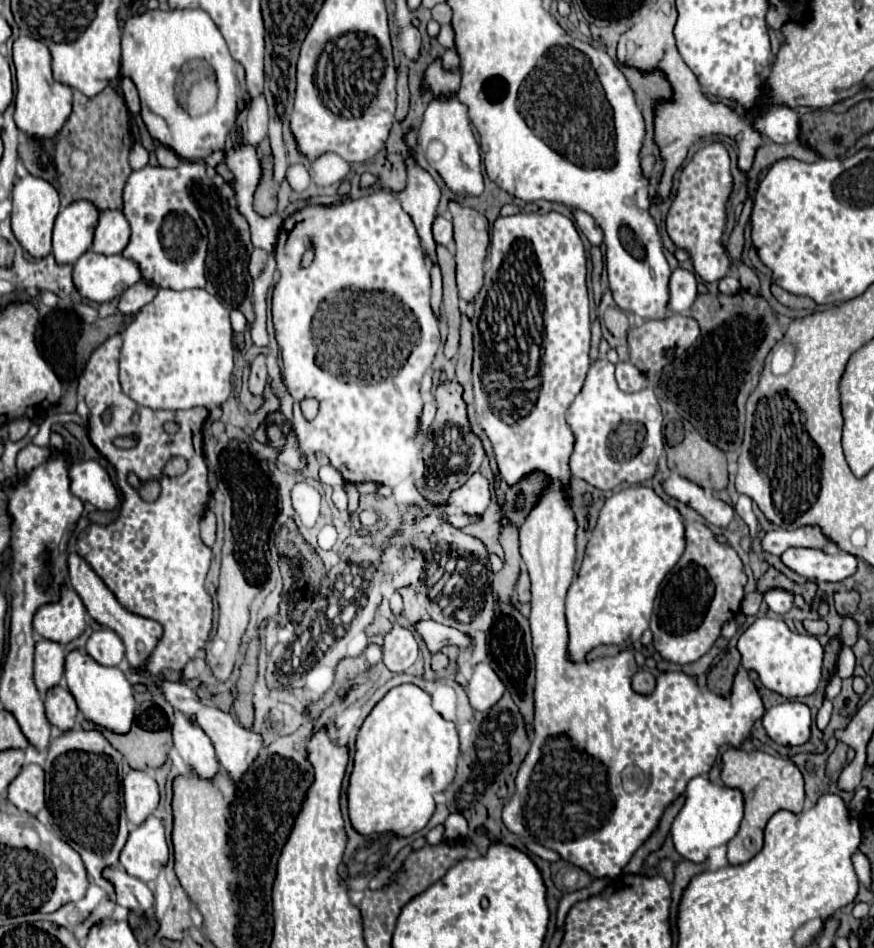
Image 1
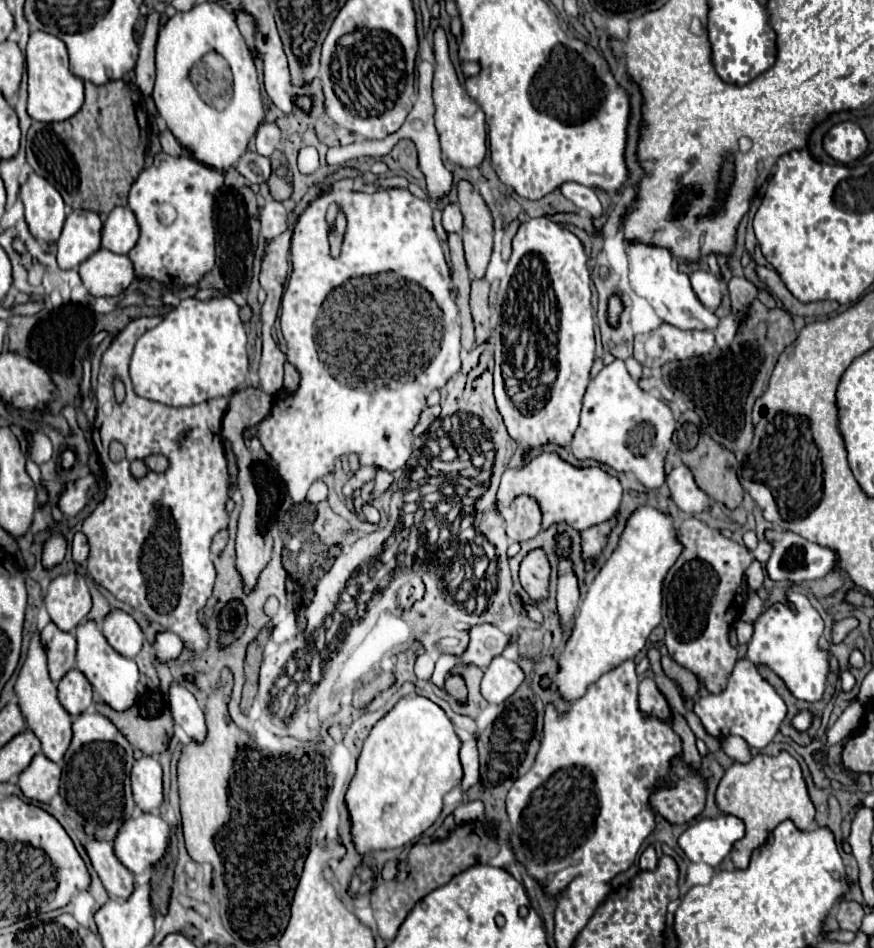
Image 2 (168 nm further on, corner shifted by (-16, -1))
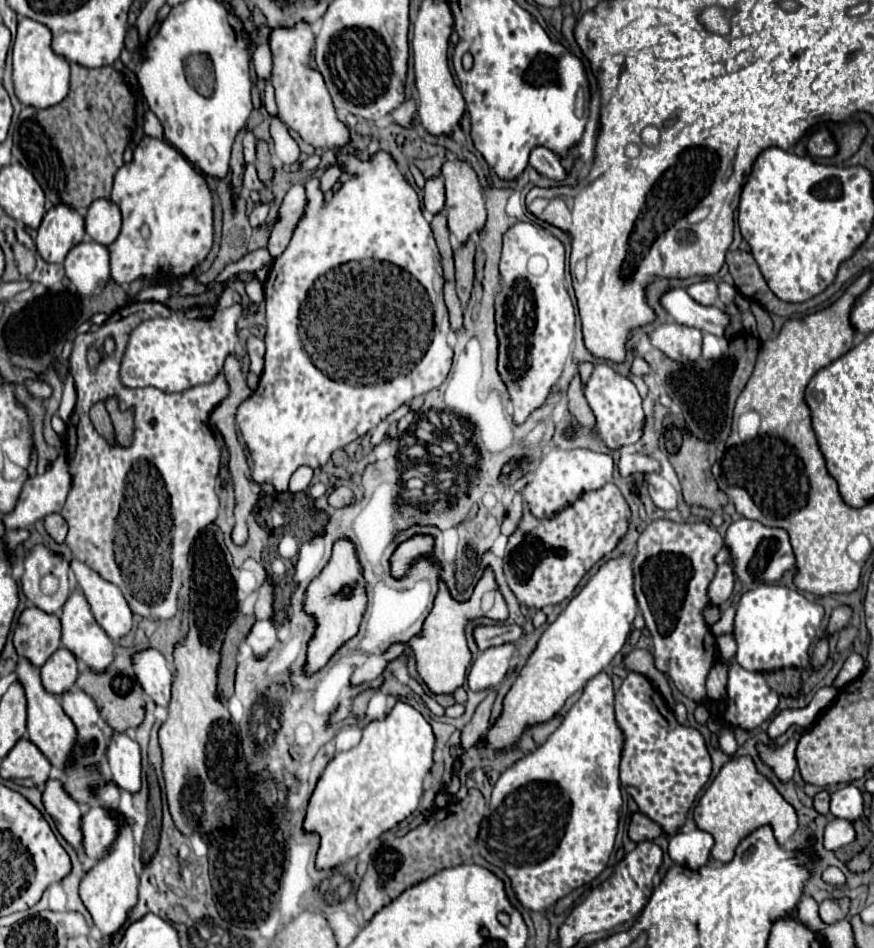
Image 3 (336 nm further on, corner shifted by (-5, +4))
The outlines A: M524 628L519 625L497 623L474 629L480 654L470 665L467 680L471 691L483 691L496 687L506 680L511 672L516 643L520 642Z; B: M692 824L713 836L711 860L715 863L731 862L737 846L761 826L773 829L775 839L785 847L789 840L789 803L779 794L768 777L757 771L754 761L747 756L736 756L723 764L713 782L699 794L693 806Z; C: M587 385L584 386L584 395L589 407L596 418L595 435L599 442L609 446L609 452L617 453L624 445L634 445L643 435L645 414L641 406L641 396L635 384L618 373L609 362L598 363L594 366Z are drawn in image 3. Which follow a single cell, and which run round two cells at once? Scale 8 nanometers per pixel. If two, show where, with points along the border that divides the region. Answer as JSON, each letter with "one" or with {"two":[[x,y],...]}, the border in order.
{"A":{"two":[[515,643],[513,641],[500,643],[480,651]]},"B":"one","C":"one"}

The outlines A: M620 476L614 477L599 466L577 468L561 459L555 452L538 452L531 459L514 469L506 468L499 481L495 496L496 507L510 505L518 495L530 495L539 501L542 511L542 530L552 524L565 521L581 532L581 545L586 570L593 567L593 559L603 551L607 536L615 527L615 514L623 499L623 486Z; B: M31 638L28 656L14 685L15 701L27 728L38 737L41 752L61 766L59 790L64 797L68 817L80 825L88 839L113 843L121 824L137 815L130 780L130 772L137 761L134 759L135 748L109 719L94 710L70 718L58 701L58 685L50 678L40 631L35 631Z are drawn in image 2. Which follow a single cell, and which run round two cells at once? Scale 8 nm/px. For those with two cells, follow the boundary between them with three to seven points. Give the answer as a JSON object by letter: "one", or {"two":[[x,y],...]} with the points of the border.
{"A":{"two":[[614,518],[609,518],[580,531]]},"B":{"two":[[72,719],[70,721],[71,739],[63,757],[59,761],[60,763]]}}

